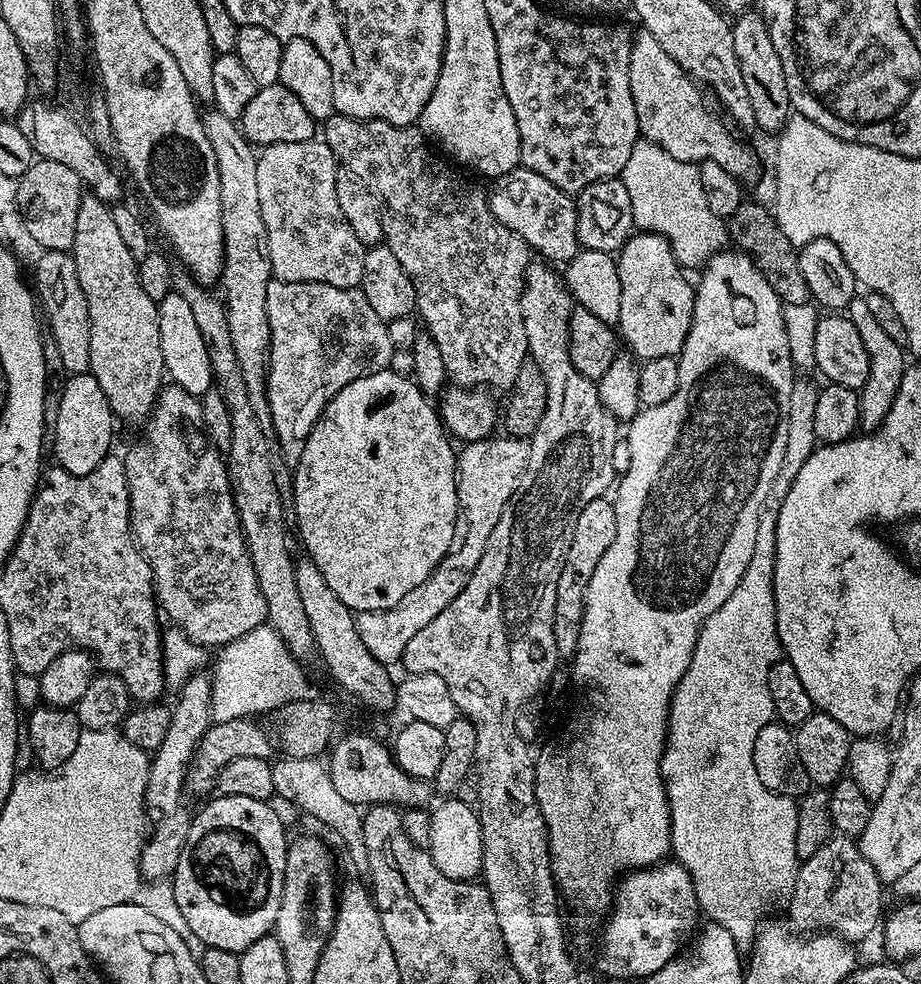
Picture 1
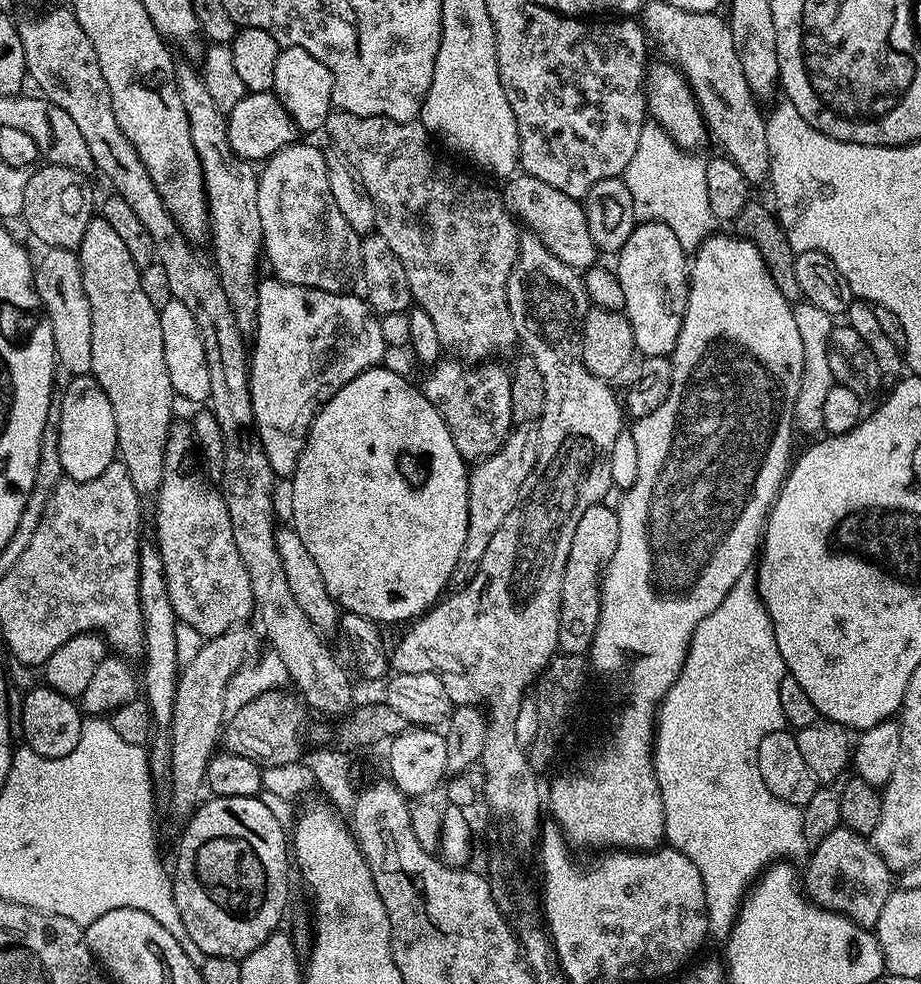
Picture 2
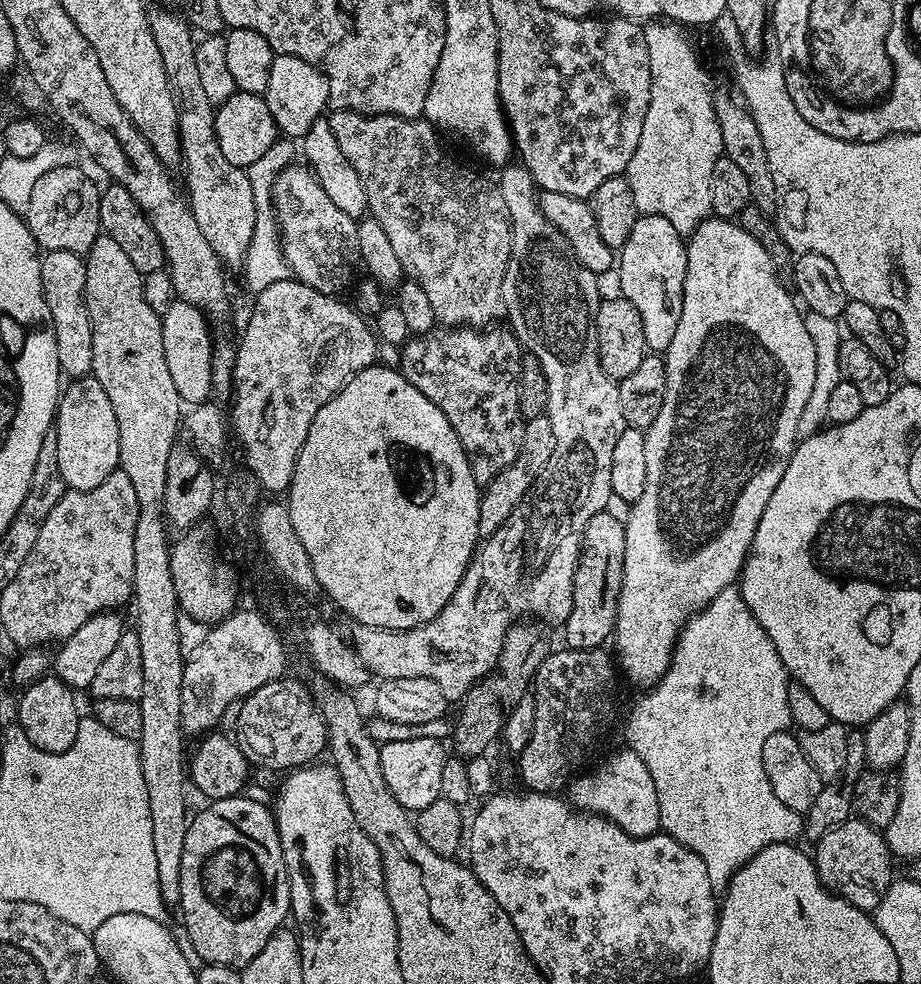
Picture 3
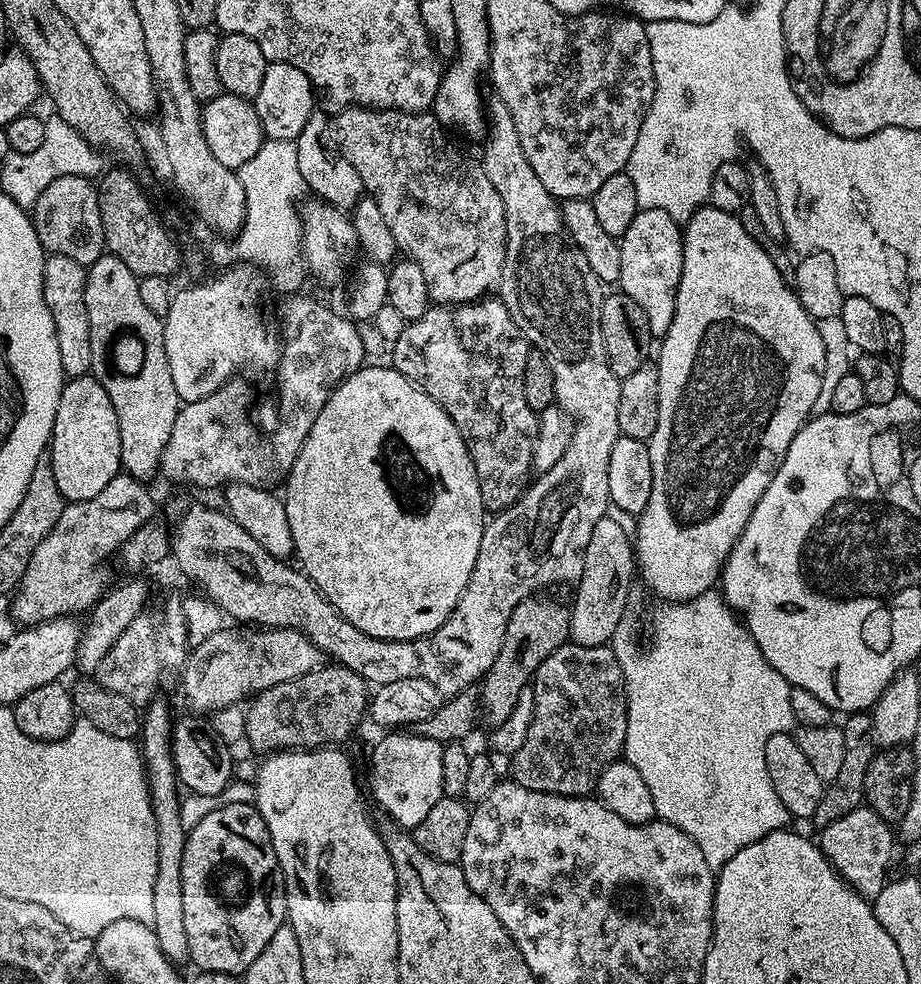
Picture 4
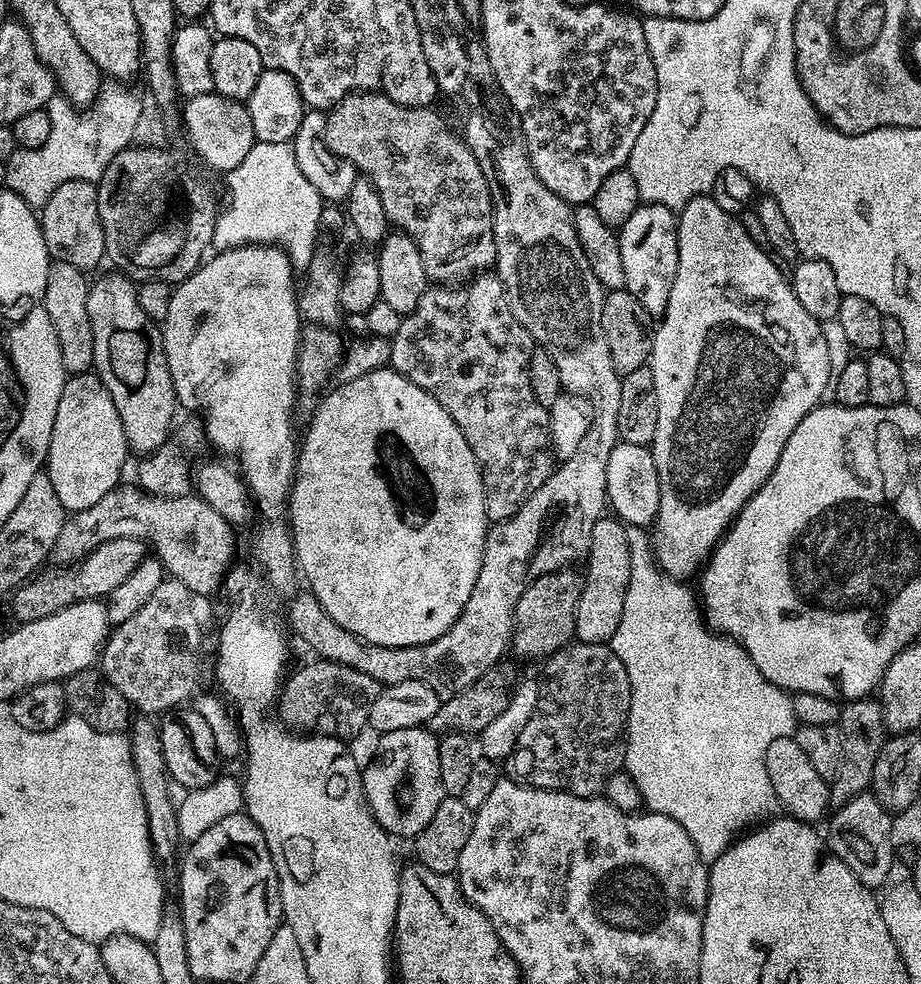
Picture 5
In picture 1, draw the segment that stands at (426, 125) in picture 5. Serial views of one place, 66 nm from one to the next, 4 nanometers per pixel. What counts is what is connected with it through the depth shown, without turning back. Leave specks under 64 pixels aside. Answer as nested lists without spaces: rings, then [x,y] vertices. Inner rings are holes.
[[[333,114],[323,121],[322,140],[336,156],[337,161],[343,167],[354,170],[354,174],[358,174],[358,178],[366,181],[370,186],[370,190],[382,201],[383,243],[387,244],[390,250],[394,250],[398,262],[402,262],[402,270],[406,270],[406,274],[410,274],[410,282],[414,282],[416,312],[422,321],[423,327],[434,338],[434,342],[438,342],[438,350],[442,350],[442,362],[446,362],[449,381],[461,388],[478,388],[481,390],[493,390],[492,388],[511,389],[514,378],[518,378],[518,370],[522,366],[522,362],[529,359],[526,326],[524,325],[522,306],[520,305],[520,295],[524,289],[524,272],[528,269],[530,263],[530,249],[525,240],[518,234],[514,234],[506,226],[502,226],[502,222],[498,222],[498,218],[494,218],[494,214],[488,205],[488,192],[485,189],[480,189],[476,184],[471,184],[466,177],[459,176],[455,172],[457,169],[451,163],[445,162],[429,147],[426,143],[426,137],[419,127],[413,126],[411,123],[406,126],[398,126],[381,120],[355,120],[349,116]]]

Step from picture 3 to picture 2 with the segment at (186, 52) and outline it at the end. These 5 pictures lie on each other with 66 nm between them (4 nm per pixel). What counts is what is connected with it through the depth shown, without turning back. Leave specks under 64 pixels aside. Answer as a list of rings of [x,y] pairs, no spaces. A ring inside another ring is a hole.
[[[183,62],[176,65],[176,85],[180,90],[180,97],[182,98],[182,106],[186,110],[186,118],[190,122],[190,138],[194,138],[194,150],[198,150],[198,158],[202,162],[202,170],[204,171],[204,189],[208,195],[208,223],[210,225],[210,241],[212,240],[212,252],[210,251],[211,259],[216,266],[216,273],[220,275],[222,282],[222,290],[226,290],[226,298],[230,301],[230,310],[234,310],[234,314],[238,318],[238,326],[246,334],[251,333],[256,326],[256,315],[258,314],[258,298],[260,290],[260,281],[262,273],[260,273],[260,260],[262,264],[262,253],[264,252],[264,234],[262,230],[262,220],[258,214],[258,172],[249,161],[244,160],[240,156],[234,154],[234,150],[230,146],[230,138],[228,137],[228,117],[222,110],[218,110],[218,106],[214,106],[214,102],[210,98],[210,93],[206,90],[203,78],[200,77],[199,71],[195,67],[191,68],[188,64]]]

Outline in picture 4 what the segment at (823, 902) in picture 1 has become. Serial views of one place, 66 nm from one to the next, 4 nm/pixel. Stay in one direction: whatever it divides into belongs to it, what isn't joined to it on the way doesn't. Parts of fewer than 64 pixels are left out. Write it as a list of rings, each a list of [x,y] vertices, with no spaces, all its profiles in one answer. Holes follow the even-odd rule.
[[[861,806],[830,822],[818,836],[820,849],[836,872],[859,896],[873,898],[889,879],[888,859],[892,856],[892,832],[889,821],[878,818],[874,810]]]

